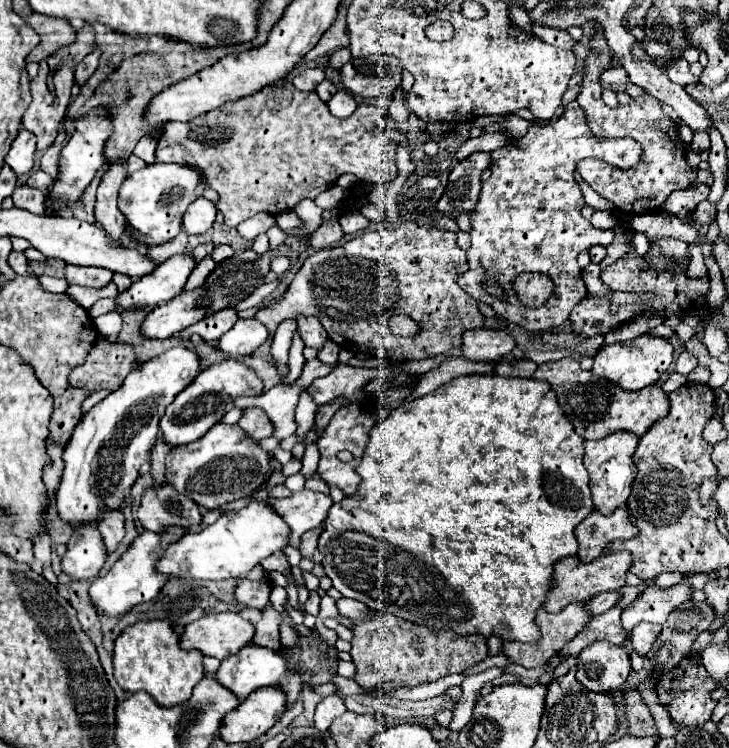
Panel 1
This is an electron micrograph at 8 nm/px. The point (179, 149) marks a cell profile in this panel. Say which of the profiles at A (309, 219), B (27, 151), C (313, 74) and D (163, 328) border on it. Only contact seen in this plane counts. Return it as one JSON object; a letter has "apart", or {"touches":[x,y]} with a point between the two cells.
{"A":{"touches":[302,199]},"B":"apart","C":{"touches":[300,89]},"D":"apart"}

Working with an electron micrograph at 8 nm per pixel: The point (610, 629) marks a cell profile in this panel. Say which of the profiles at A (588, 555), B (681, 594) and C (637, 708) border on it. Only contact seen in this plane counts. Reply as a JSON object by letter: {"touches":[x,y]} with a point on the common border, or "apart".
{"A":"apart","B":{"touches":[622,625]},"C":"apart"}

